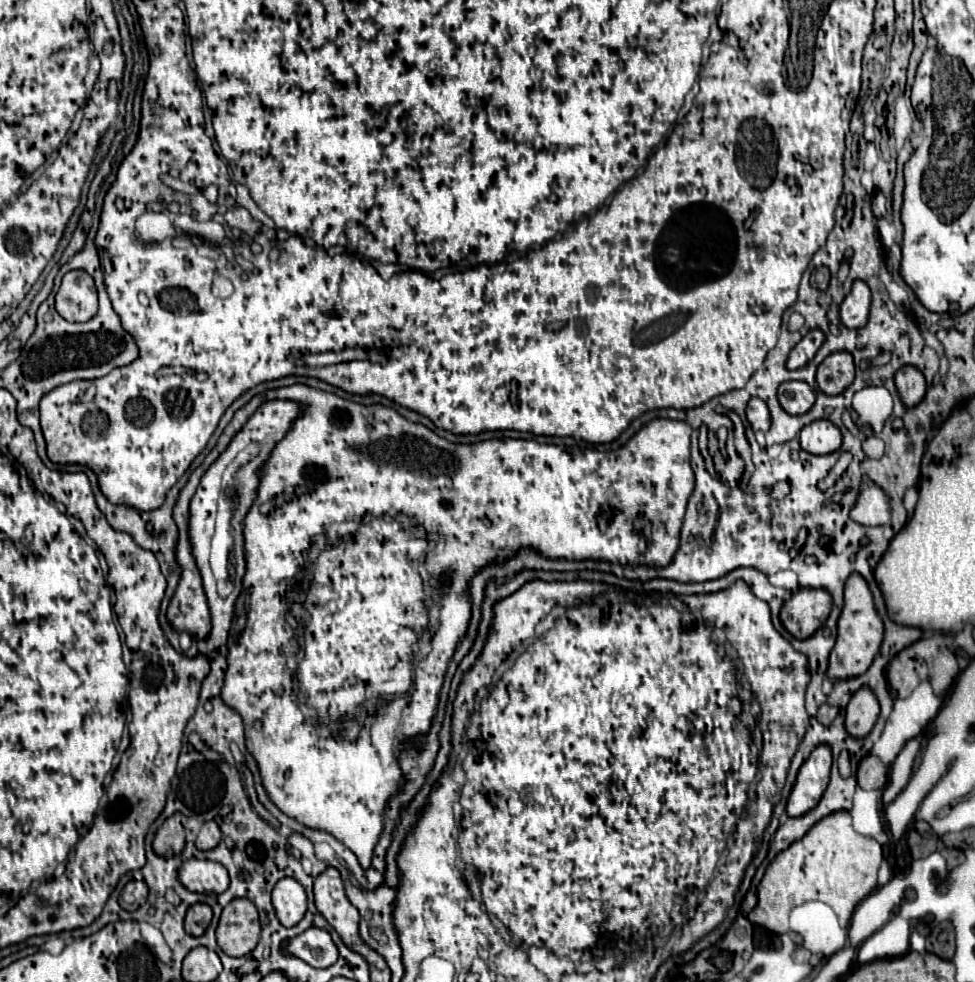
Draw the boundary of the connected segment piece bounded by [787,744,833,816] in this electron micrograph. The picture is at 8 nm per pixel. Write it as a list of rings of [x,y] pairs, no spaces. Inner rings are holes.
[[[819,744],[811,756],[803,762],[797,782],[791,790],[789,802],[787,802],[787,814],[789,816],[803,816],[815,804],[821,800],[827,784],[829,784],[829,772],[831,772],[831,748],[827,744]]]

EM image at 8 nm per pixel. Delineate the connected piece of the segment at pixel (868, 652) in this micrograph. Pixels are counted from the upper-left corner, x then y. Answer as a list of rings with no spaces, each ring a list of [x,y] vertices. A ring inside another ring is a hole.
[[[853,572],[845,582],[845,606],[843,606],[843,612],[837,622],[837,642],[833,648],[837,662],[829,662],[827,674],[833,680],[863,674],[871,666],[875,654],[879,652],[881,640],[883,640],[883,622],[875,610],[871,590],[869,590],[867,582],[863,580],[863,576]]]

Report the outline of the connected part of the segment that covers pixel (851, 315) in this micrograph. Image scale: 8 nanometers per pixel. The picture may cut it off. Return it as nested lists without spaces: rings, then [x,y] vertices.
[[[855,280],[851,292],[839,306],[839,318],[847,328],[863,328],[867,324],[871,292],[863,280]]]

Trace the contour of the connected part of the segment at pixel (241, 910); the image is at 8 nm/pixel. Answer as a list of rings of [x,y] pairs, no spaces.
[[[247,898],[231,900],[231,904],[223,908],[217,926],[217,942],[221,950],[229,956],[245,956],[257,946],[259,936],[261,924],[255,904]]]

